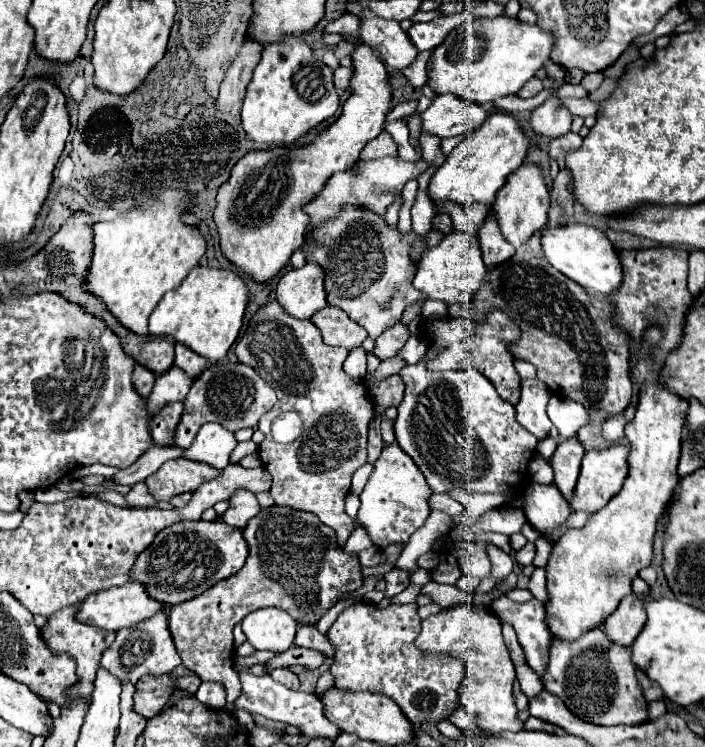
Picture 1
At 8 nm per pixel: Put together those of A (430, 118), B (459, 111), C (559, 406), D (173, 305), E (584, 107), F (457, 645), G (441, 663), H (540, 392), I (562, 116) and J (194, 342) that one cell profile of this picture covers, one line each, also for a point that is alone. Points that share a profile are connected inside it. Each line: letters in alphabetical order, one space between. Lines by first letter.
A B
C
D J
E
F
G
H
I

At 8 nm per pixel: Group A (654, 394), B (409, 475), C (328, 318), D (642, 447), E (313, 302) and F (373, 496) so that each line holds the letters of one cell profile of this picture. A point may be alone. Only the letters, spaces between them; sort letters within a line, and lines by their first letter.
A D
B F
C
E

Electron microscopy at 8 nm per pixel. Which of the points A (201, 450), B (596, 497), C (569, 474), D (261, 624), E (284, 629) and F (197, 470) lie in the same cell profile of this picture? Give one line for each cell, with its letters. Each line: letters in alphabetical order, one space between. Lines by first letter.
A
B
C
D E
F

